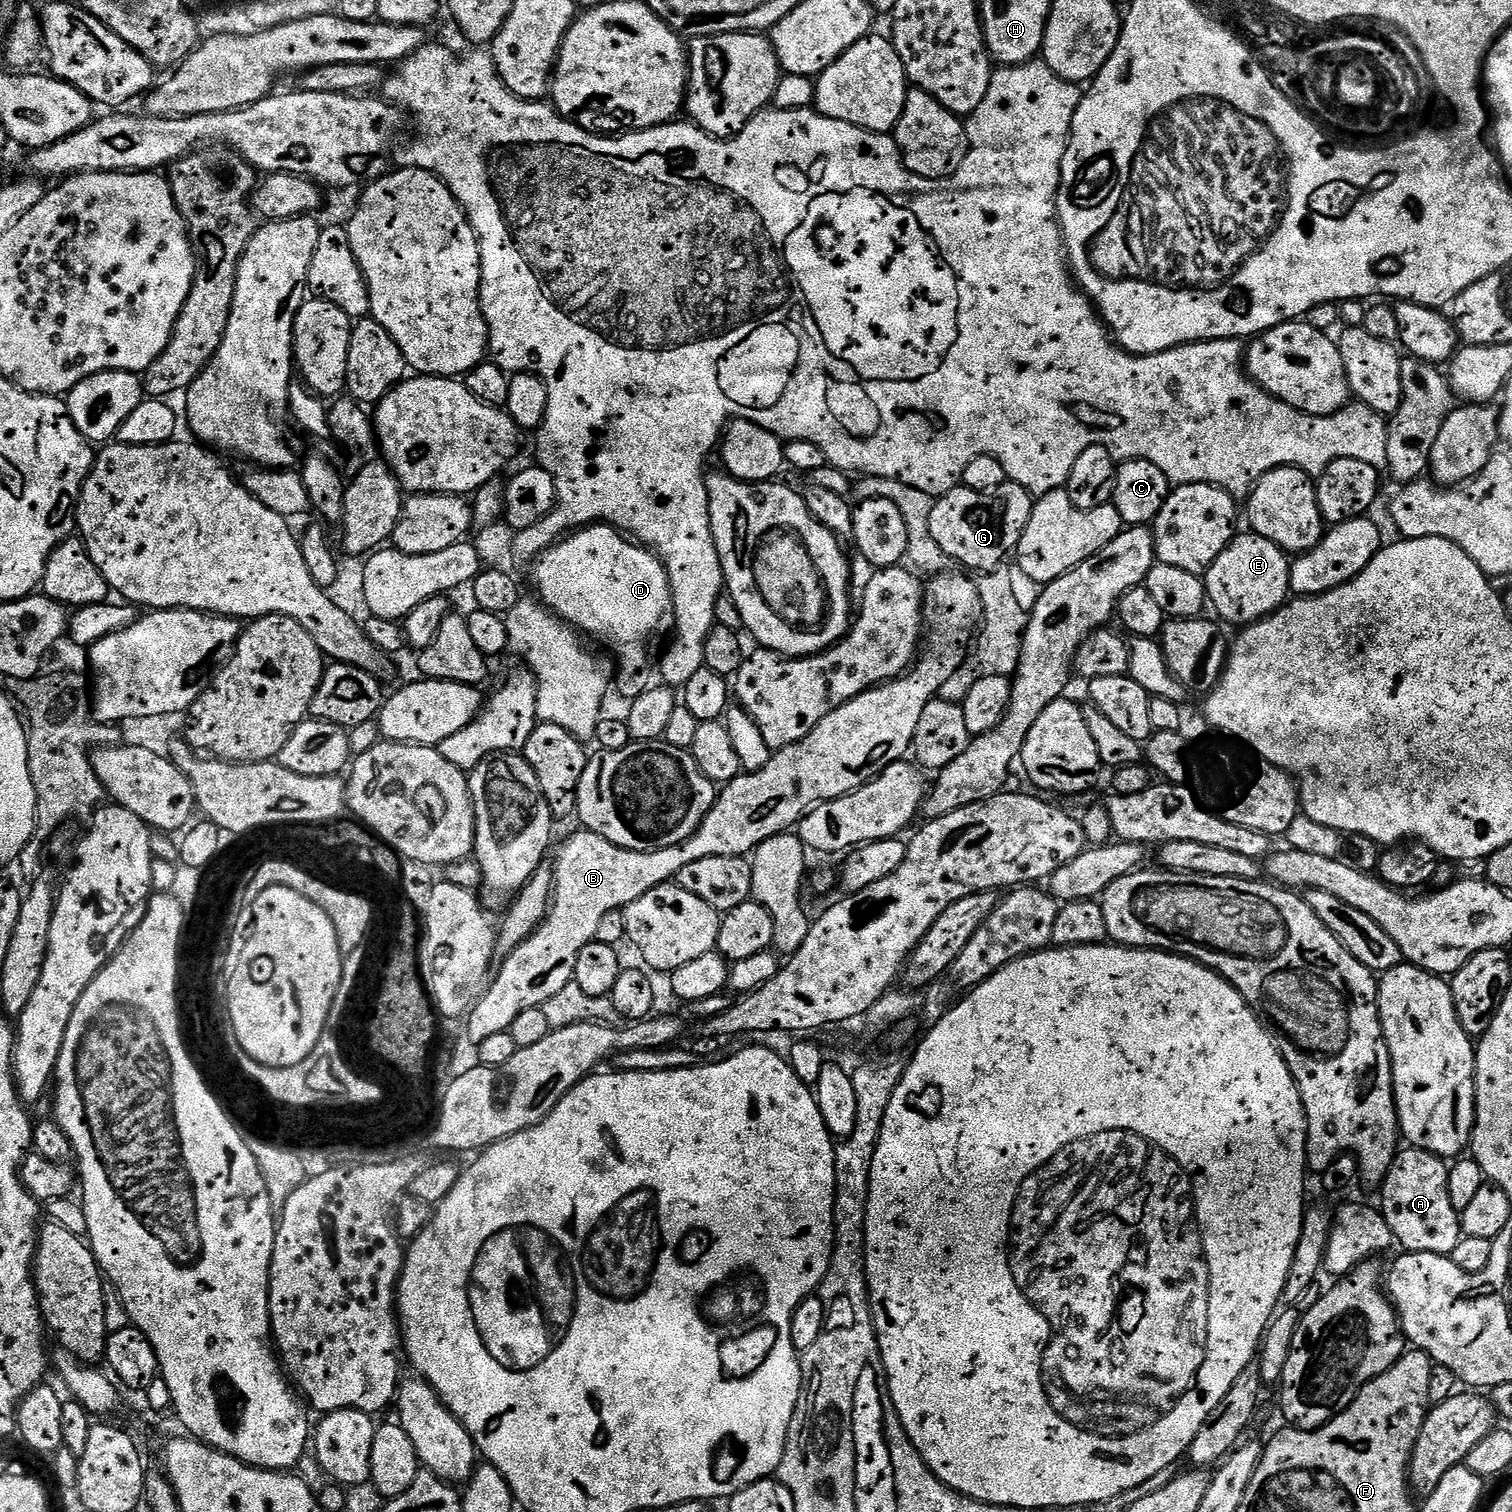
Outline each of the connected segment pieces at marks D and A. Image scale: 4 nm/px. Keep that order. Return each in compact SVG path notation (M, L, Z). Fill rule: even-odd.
M590 524L587 528L577 528L565 535L537 556L531 568L539 603L577 633L585 637L593 636L598 643L609 644L616 651L618 660L614 662L612 684L624 701L632 701L651 687L654 666L650 664L647 650L640 644L646 643L664 623L669 623L672 610L672 584L668 581L664 563L655 551L639 542L633 542L619 528L610 524Z
M1404 1146L1397 1151L1384 1183L1379 1185L1378 1208L1383 1213L1386 1222L1389 1223L1390 1230L1393 1231L1395 1243L1404 1252L1425 1252L1426 1254L1451 1257L1454 1246L1458 1246L1462 1235L1461 1213L1456 1212L1450 1202L1448 1170L1449 1165L1446 1163L1445 1157L1435 1156L1421 1148Z

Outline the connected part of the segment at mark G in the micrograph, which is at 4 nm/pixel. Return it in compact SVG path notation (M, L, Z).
M1011 482L998 486L998 490L979 492L963 486L936 500L930 514L930 534L948 556L949 561L965 564L976 574L999 568L1004 560L1015 553L1018 542L1030 522L1034 497L1022 486Z

